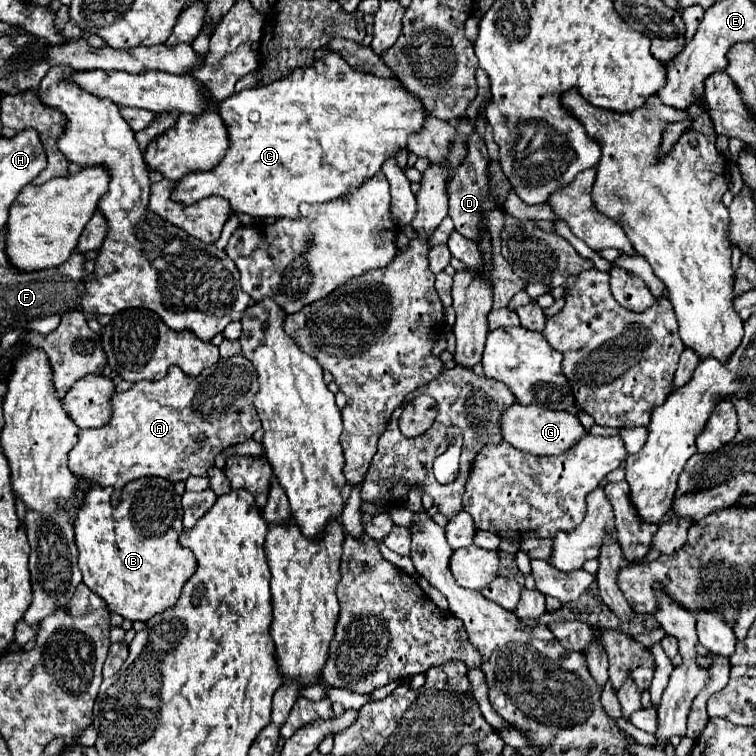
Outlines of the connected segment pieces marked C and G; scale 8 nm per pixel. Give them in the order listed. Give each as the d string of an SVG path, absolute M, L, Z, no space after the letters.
M325 52L325 56L319 62L315 62L311 68L305 68L305 70L297 68L287 78L275 80L275 82L265 84L261 88L251 88L251 90L243 90L239 94L229 96L227 100L223 100L219 104L219 116L227 124L229 136L231 136L231 146L229 146L223 162L217 168L209 170L209 172L191 172L191 174L183 176L177 182L175 200L183 202L183 204L193 204L193 202L197 202L197 200L201 200L205 196L221 196L221 198L229 200L229 204L231 204L233 210L239 210L239 212L249 214L249 216L273 216L273 218L287 216L291 220L297 220L299 218L299 210L297 208L299 208L301 202L315 204L315 202L329 202L329 200L343 198L343 196L349 194L349 190L359 188L363 182L367 182L369 178L373 178L375 174L379 174L385 160L397 158L399 150L407 150L407 138L423 130L423 124L425 124L427 116L429 116L429 112L427 112L425 104L419 100L419 96L411 94L397 76L379 78L375 74L361 72L361 70L349 66L347 60L343 60L343 56L339 52Z
M513 404L511 408L507 408L505 414L501 416L501 430L505 442L535 456L559 456L569 448L573 448L577 440L585 436L585 428L581 426L575 414L547 410L545 406L537 406L537 404L531 406Z

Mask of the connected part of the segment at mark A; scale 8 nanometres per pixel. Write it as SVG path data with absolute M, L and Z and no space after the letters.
M239 354L239 356L231 356L231 358L219 358L219 362L217 362L215 366L205 368L199 376L187 376L187 374L183 374L181 368L171 366L165 378L161 378L161 380L157 380L157 382L141 380L141 382L135 382L129 390L115 394L113 400L111 400L111 404L113 404L113 418L111 418L111 422L105 424L103 428L79 430L79 434L77 434L77 436L79 436L79 442L77 442L75 448L69 452L69 468L71 468L71 472L73 472L75 476L85 476L89 482L97 482L97 484L101 484L101 486L113 486L113 490L115 490L113 496L117 496L117 494L121 492L121 488L123 488L127 482L131 482L131 480L135 480L135 478L141 478L141 476L161 476L161 478L165 478L165 480L169 480L169 482L187 480L189 476L207 476L207 470L213 466L213 458L215 458L223 448L227 448L227 446L231 446L231 444L239 444L239 442L243 442L243 440L249 440L249 438L253 436L253 432L261 428L261 420L259 420L259 416L257 416L257 412L255 412L255 406L253 406L253 398L255 398L257 390L259 390L259 384L257 384L255 368L253 368L251 360L243 358L241 354Z

